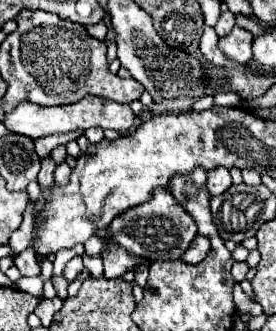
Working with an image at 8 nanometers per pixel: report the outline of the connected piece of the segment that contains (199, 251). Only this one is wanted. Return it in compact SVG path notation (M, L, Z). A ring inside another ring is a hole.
M196 235L196 239L194 239L192 245L188 247L188 251L182 255L182 259L184 259L186 263L196 265L196 263L200 263L200 261L208 255L208 251L210 251L210 239L204 237L204 235Z

